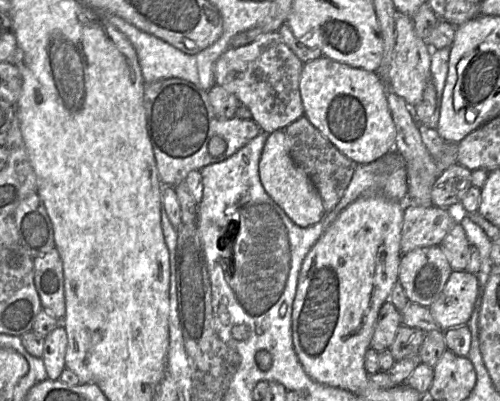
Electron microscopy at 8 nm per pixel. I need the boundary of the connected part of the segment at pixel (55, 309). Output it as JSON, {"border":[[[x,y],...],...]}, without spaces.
{"border":[[[53,248],[41,257],[34,258],[34,285],[42,309],[57,319],[65,316],[63,262],[58,250]]]}

